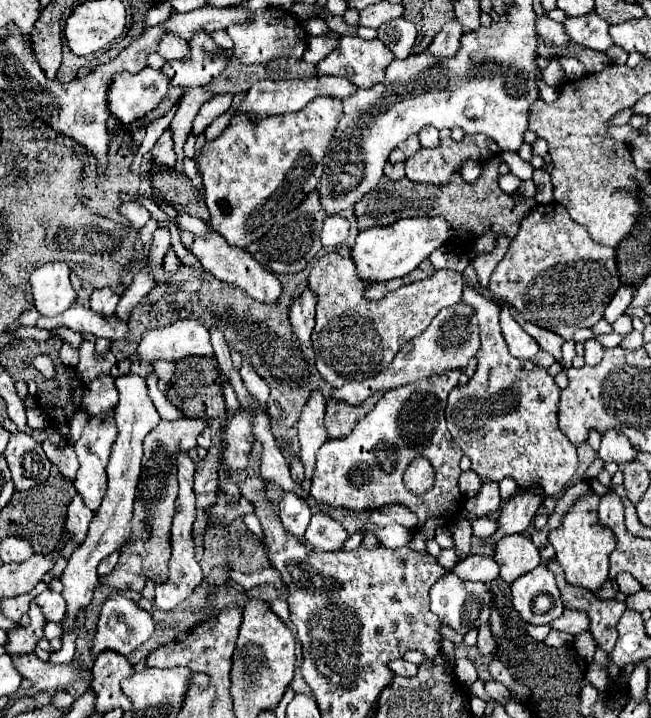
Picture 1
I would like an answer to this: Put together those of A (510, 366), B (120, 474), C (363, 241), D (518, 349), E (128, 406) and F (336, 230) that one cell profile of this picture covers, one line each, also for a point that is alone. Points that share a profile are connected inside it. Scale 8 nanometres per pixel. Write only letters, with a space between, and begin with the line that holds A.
A
B E
C
D
F

